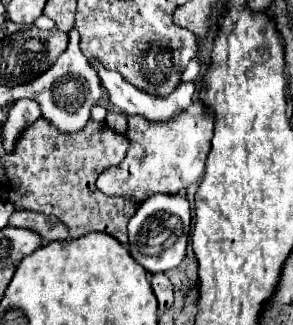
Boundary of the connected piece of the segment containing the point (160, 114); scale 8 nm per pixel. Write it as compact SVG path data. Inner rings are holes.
M90 60L92 68L96 68L104 90L108 92L110 102L124 114L138 114L148 120L168 120L176 116L178 112L186 110L192 102L192 96L196 92L194 82L182 82L170 96L158 98L152 96L132 84L128 84L118 72L110 72L100 64L98 60Z

